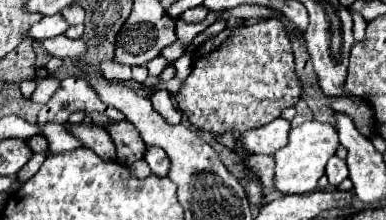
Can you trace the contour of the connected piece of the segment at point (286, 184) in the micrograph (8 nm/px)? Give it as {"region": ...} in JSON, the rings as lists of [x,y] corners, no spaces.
{"region":[[[307,121],[289,133],[289,143],[279,149],[275,157],[275,189],[281,191],[291,191],[291,193],[311,193],[317,189],[317,179],[325,173],[325,165],[329,157],[335,155],[339,141],[337,141],[337,131],[319,121]]]}

